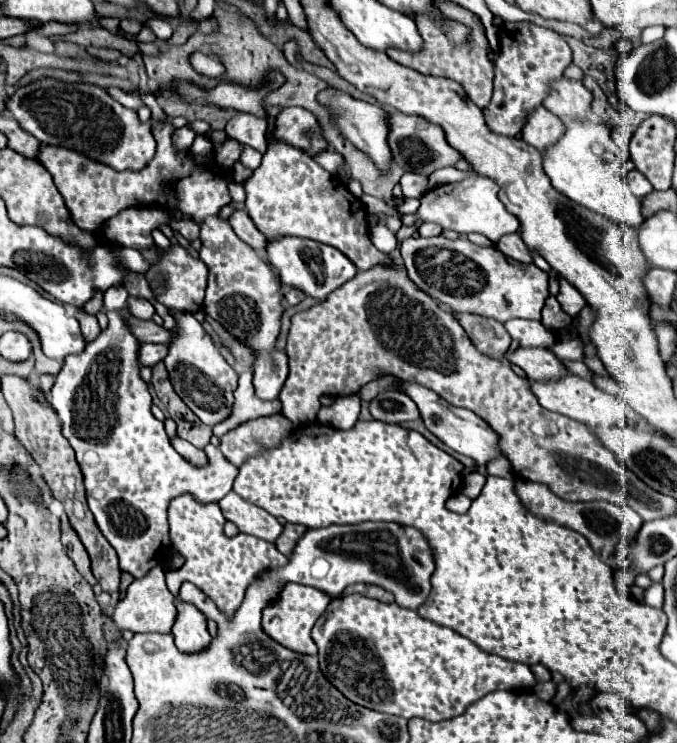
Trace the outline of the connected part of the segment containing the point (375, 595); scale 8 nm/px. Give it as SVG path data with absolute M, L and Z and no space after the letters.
M350 585L344 589L344 595L352 595L352 593L360 593L364 597L372 597L372 599L378 599L378 601L384 601L384 603L394 603L394 595L388 593L386 589L380 589L380 587L374 587L374 585Z

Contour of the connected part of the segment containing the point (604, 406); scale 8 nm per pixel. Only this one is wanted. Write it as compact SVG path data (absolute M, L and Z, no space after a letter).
M574 375L564 377L564 381L554 381L554 385L532 381L532 391L534 391L534 395L538 397L538 401L542 403L544 409L560 413L560 415L566 415L566 417L570 417L574 421L580 421L580 423L584 423L584 425L588 425L592 429L618 427L622 423L626 423L630 427L648 425L648 421L644 417L640 417L638 413L634 413L622 399L612 397L612 395L600 391L594 383L582 381L580 377L574 377Z

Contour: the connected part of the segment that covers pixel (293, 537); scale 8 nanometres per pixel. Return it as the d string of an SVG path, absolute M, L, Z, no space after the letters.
M286 523L284 531L282 531L282 537L278 537L278 541L276 541L276 547L278 547L284 555L290 557L290 553L294 551L294 547L296 547L296 543L298 543L298 537L302 537L306 531L308 531L308 527L304 527L304 525Z

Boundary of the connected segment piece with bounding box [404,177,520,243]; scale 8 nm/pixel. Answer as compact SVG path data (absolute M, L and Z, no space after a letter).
M468 177L458 183L436 187L424 193L424 197L420 199L418 211L412 217L406 217L404 223L414 225L418 219L424 223L432 221L432 223L442 225L444 229L454 229L458 233L472 233L472 231L482 233L494 243L498 241L498 237L506 233L514 233L520 227L518 219L512 213L508 213L502 201L498 199L498 191L500 187L492 179L486 179L486 177Z

